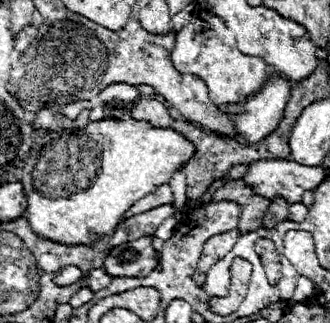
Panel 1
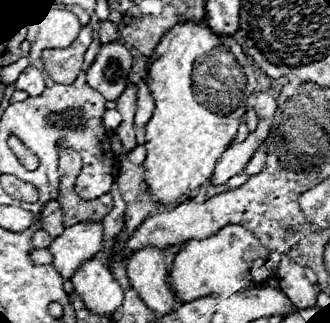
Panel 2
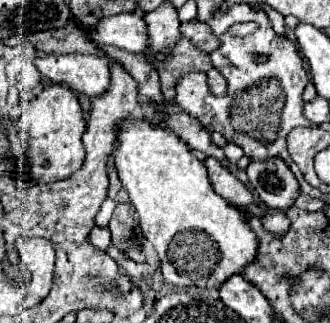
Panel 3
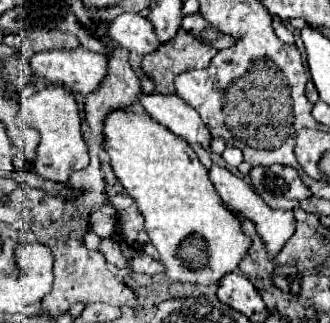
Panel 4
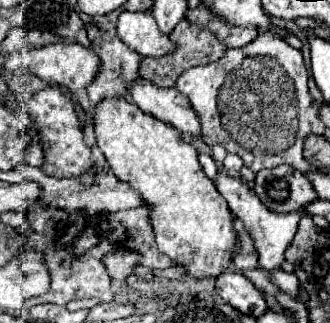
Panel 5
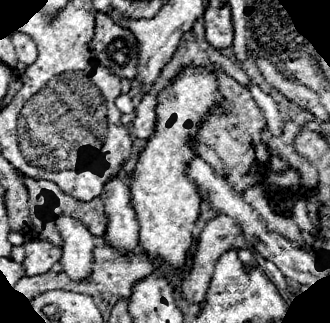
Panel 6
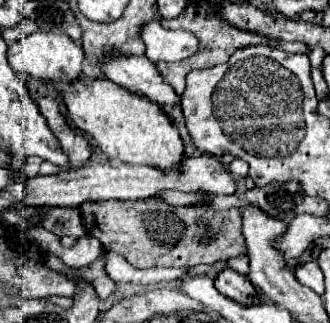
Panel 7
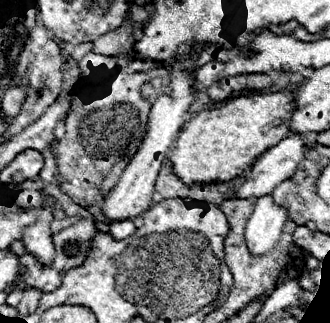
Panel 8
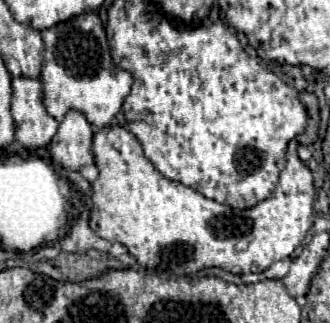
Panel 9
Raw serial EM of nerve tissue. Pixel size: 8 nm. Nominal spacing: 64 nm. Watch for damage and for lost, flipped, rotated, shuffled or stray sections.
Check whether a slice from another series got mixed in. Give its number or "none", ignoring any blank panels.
9

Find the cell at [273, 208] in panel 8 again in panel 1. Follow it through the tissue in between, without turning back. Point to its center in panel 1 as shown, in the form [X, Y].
[314, 132]

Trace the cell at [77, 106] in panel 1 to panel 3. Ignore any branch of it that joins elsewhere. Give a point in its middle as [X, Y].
[121, 226]

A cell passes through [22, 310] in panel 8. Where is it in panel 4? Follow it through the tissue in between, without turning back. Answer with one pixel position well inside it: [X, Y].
[314, 205]

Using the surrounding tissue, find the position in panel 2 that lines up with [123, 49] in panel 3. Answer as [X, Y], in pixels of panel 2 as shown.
[105, 265]

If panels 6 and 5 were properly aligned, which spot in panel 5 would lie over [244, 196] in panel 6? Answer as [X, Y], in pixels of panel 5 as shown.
[88, 201]

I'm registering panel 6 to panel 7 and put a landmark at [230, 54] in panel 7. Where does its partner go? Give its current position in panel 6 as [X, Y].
[41, 179]

